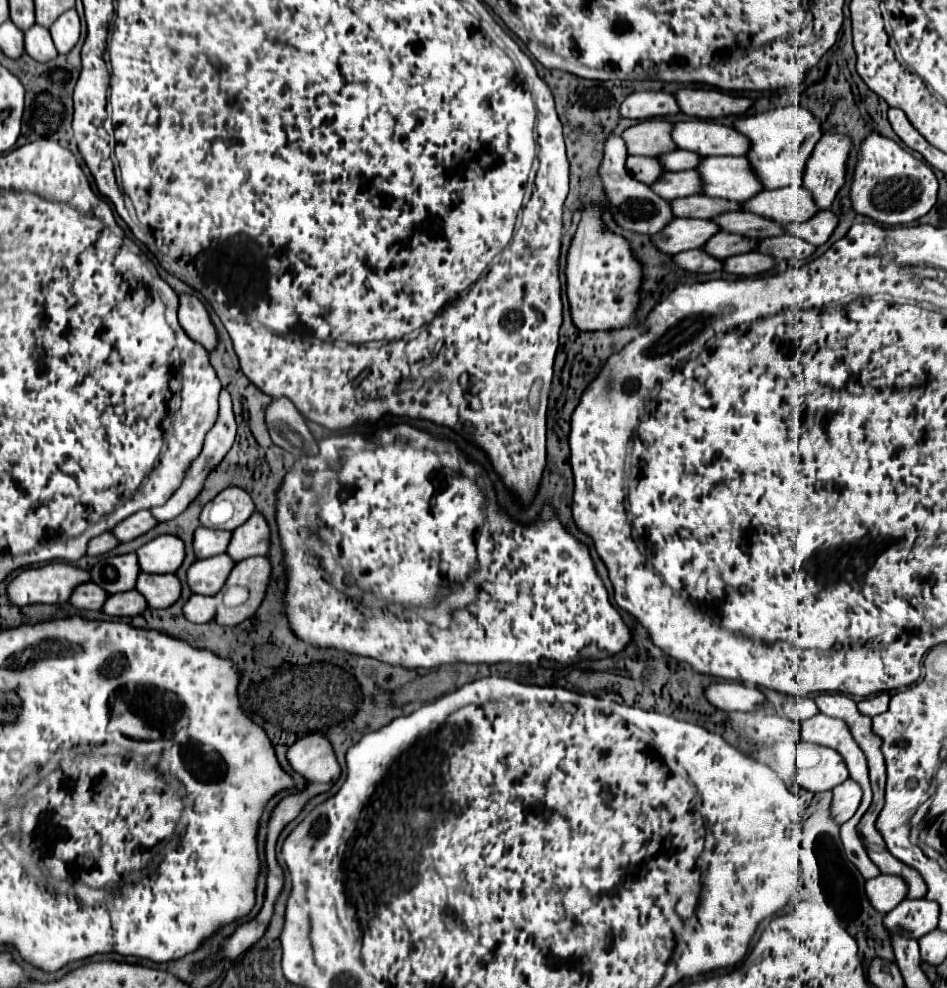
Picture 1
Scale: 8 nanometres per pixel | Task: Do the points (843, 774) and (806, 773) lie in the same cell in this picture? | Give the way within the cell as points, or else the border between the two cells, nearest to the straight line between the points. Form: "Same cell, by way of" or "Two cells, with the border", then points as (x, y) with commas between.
Same cell, by way of (838, 770)

